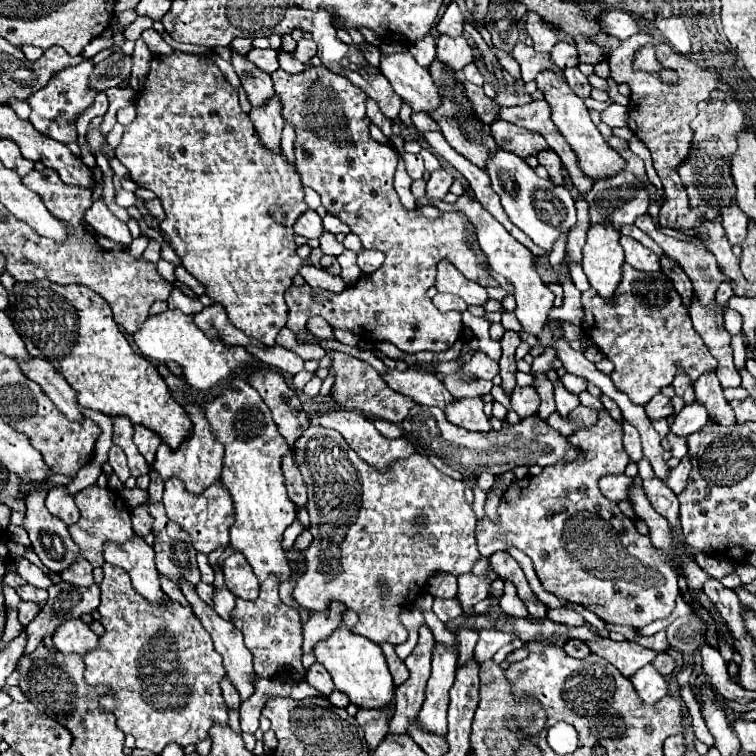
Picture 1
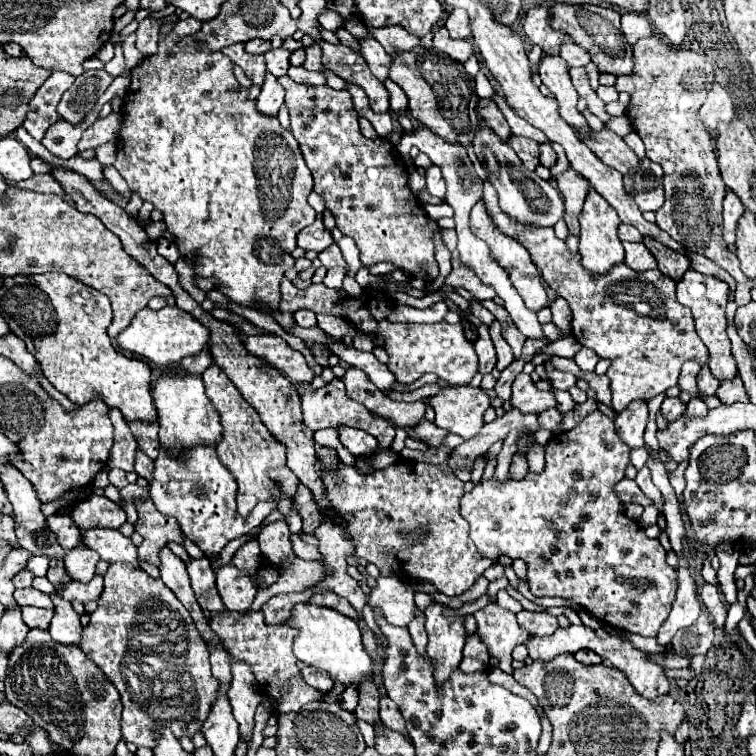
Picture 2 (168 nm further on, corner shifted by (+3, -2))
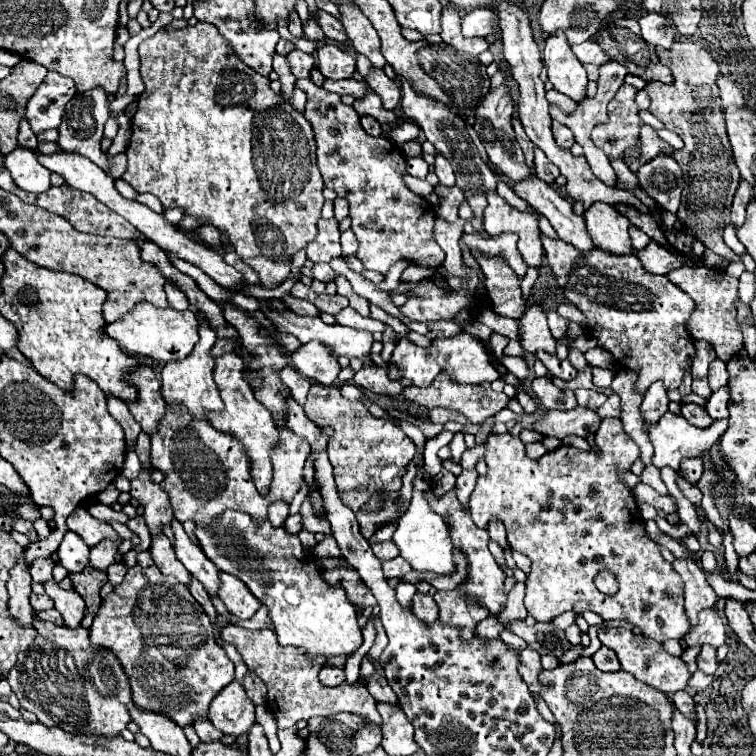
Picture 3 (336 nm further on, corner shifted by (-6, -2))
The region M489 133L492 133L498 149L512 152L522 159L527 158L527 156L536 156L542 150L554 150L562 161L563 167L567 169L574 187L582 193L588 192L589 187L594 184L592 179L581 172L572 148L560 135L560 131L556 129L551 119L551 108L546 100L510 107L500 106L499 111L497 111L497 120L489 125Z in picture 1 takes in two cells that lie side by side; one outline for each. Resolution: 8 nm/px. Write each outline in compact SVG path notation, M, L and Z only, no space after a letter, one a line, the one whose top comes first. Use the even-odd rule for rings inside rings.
M546 100L510 107L500 106L499 111L497 111L497 119L542 134L550 149L558 154L574 187L582 193L588 192L589 187L592 187L594 181L588 178L584 172L581 172L572 148L565 142L560 131L552 122L551 108Z
M497 119L491 122L489 133L492 133L498 149L512 152L522 159L550 149L542 134L504 120Z

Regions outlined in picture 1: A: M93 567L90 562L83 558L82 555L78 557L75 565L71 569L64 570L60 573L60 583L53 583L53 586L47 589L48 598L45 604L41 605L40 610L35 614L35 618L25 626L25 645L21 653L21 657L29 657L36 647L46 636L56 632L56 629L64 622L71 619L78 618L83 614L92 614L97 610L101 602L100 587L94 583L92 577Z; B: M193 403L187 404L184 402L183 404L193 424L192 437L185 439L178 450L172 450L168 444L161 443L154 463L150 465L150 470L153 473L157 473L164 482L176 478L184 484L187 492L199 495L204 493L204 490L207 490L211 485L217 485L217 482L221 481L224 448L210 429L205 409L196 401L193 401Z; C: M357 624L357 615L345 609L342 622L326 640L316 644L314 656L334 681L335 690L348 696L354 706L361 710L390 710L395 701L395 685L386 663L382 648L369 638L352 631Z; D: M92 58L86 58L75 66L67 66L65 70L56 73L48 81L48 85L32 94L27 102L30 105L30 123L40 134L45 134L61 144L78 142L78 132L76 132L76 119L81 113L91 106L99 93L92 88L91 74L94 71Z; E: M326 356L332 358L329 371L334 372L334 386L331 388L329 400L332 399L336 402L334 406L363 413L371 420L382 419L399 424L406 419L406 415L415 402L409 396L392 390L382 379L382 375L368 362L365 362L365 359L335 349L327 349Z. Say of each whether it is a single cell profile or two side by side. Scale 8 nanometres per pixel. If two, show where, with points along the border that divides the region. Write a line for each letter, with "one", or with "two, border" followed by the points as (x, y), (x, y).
A: two, border (61, 581), (63, 580), (69, 584), (84, 588), (94, 584)
B: one
C: one
D: one
E: one

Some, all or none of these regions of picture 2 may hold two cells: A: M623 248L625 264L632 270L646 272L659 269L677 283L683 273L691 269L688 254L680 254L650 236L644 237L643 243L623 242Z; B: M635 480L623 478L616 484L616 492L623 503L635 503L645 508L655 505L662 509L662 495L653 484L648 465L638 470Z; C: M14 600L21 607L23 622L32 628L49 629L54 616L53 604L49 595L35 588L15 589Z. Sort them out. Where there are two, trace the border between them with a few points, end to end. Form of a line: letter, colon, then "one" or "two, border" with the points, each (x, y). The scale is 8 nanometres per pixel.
A: two, border (641, 243), (655, 258), (658, 268)
B: two, border (635, 480), (636, 485), (654, 503)
C: two, border (21, 607), (23, 605), (32, 605), (52, 609)

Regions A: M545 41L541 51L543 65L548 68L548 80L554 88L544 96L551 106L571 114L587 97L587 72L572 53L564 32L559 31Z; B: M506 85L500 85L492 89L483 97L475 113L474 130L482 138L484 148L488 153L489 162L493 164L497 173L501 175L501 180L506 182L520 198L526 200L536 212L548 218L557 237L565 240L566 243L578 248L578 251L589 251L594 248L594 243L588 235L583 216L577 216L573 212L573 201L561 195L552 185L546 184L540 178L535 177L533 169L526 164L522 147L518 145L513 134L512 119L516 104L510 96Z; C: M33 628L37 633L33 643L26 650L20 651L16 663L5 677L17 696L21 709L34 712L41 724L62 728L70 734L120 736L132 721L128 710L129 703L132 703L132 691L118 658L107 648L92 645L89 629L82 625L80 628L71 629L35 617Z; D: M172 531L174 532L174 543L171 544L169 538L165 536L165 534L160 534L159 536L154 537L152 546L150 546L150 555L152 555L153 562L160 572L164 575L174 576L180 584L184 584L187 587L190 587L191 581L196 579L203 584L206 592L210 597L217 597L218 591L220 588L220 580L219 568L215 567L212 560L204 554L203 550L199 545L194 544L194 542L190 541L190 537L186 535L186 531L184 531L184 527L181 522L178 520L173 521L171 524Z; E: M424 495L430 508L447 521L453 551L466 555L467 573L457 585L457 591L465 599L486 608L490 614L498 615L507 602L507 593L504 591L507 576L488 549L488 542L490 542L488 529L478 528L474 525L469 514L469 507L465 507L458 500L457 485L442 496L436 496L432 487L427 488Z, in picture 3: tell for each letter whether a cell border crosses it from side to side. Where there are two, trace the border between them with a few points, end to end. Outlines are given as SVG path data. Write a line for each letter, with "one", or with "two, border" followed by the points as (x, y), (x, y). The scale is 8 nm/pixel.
A: two, border (554, 88), (571, 97), (578, 104)
B: two, border (501, 175), (506, 176), (510, 180), (520, 180), (527, 176), (534, 177)
C: one
D: two, border (173, 544), (174, 554), (193, 578)
E: one

